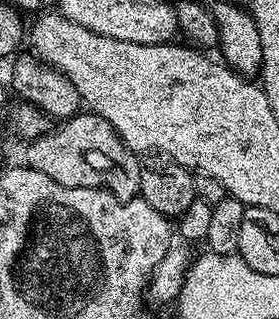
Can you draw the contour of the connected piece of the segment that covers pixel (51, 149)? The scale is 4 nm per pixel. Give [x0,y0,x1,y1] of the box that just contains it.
[22,113,140,199]

